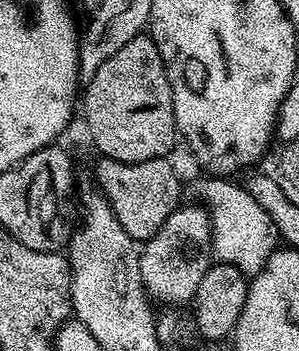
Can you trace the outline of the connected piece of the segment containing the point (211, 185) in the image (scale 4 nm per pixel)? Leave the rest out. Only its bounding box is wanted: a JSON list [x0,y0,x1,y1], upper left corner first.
[196,176,280,276]

